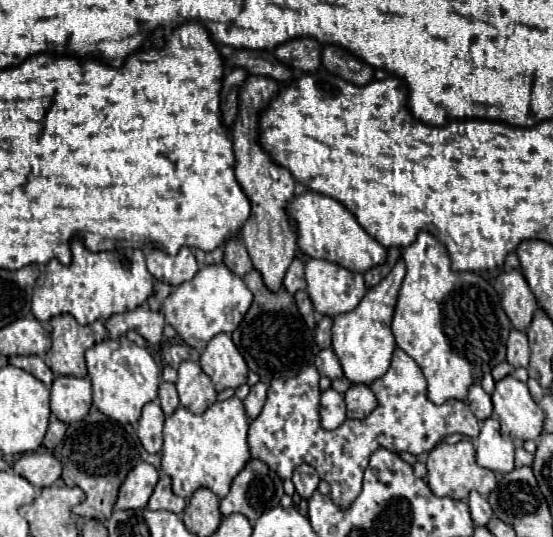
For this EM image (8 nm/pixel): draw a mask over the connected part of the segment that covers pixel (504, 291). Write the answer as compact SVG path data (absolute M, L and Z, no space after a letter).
M519 269L501 273L495 279L495 291L501 297L501 307L517 331L525 331L531 325L537 311L535 297Z

